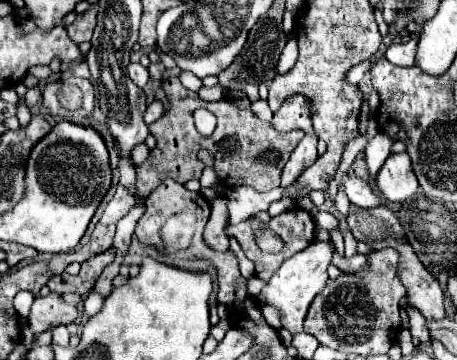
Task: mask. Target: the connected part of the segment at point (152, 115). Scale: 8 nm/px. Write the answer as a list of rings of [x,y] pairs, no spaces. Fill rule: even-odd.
[[[155,99],[155,101],[147,107],[147,113],[145,113],[145,123],[147,123],[147,125],[151,125],[151,123],[155,123],[157,119],[161,119],[163,115],[165,115],[165,109],[163,109],[161,101],[159,101],[159,99]]]

